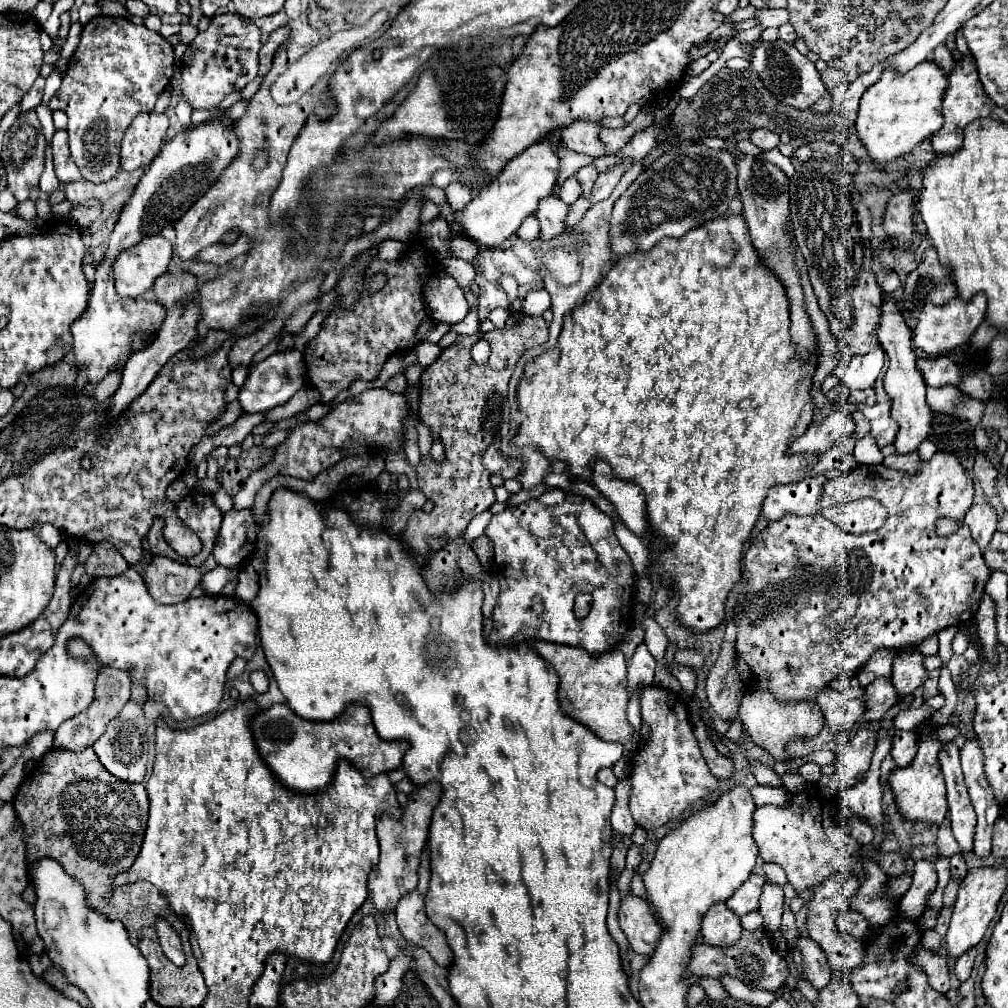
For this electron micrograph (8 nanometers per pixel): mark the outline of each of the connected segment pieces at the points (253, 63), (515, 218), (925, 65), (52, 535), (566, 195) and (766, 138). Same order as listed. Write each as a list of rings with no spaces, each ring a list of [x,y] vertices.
[[[221,13],[211,19],[207,31],[201,31],[187,47],[181,63],[181,91],[193,109],[215,109],[229,93],[241,91],[257,75],[261,29],[237,13]]]
[[[555,131],[545,141],[531,145],[529,149],[519,153],[501,169],[501,173],[491,183],[487,183],[477,193],[477,197],[469,201],[463,211],[453,211],[453,237],[465,235],[467,239],[489,249],[503,245],[517,231],[521,221],[537,209],[537,203],[543,197],[551,195],[559,173],[559,157],[553,151],[555,143],[561,145],[559,133],[561,131]]]
[[[921,61],[907,73],[897,73],[893,67],[883,71],[881,79],[863,93],[857,115],[857,133],[873,163],[889,163],[911,153],[923,139],[943,127],[941,101],[947,87],[949,73],[935,61]]]
[[[51,523],[40,526],[39,536],[51,547],[57,547],[57,543],[61,543],[65,539],[65,533],[57,527],[53,527]]]
[[[569,177],[561,187],[561,199],[571,205],[571,201],[577,201],[581,197],[581,183],[577,177]]]
[[[755,129],[755,131],[751,131],[749,141],[755,143],[759,149],[769,151],[769,149],[775,149],[779,145],[779,135],[775,135],[769,129]]]

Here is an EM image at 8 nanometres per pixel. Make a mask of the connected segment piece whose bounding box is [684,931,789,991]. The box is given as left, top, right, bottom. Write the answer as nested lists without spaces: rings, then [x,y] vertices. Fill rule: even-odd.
[[[743,931],[741,939],[731,945],[731,947],[711,947],[711,945],[697,945],[693,949],[691,965],[688,966],[684,974],[691,973],[701,977],[701,975],[711,975],[711,977],[721,977],[725,973],[745,981],[751,987],[757,989],[767,989],[767,991],[777,991],[785,985],[785,977],[789,975],[787,961],[771,947],[771,939],[767,937],[765,931]]]

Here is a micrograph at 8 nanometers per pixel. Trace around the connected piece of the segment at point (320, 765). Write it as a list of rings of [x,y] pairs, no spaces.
[[[285,703],[273,705],[261,711],[253,719],[253,735],[259,753],[267,753],[267,765],[277,779],[301,793],[321,791],[333,780],[339,757],[349,759],[364,777],[375,777],[377,773],[389,773],[403,763],[405,751],[411,747],[407,741],[383,741],[375,733],[369,709],[365,705],[347,705],[345,713],[333,721],[305,721],[295,715]]]

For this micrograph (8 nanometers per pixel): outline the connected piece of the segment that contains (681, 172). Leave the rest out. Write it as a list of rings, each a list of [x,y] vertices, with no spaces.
[[[687,145],[673,147],[671,153],[659,157],[653,165],[649,165],[623,193],[623,197],[615,203],[611,217],[611,249],[617,257],[635,251],[647,251],[663,237],[683,237],[689,229],[727,215],[729,203],[737,197],[737,167],[735,157],[727,149],[709,149],[705,145]]]

